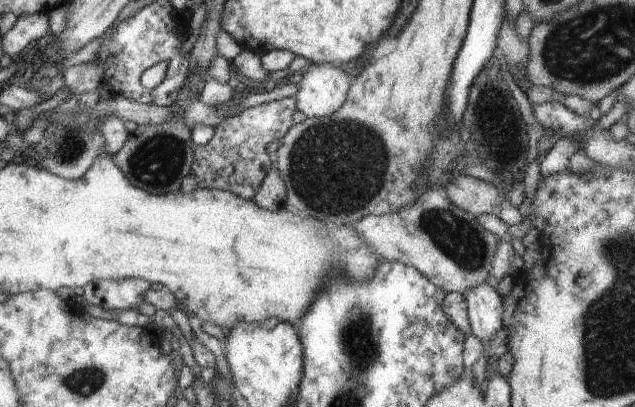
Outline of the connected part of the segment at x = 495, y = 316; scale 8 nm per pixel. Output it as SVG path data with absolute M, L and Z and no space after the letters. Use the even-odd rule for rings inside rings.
M487 283L472 287L463 296L467 302L470 334L476 336L485 348L495 333L499 332L499 329L504 329L502 321L504 298Z

